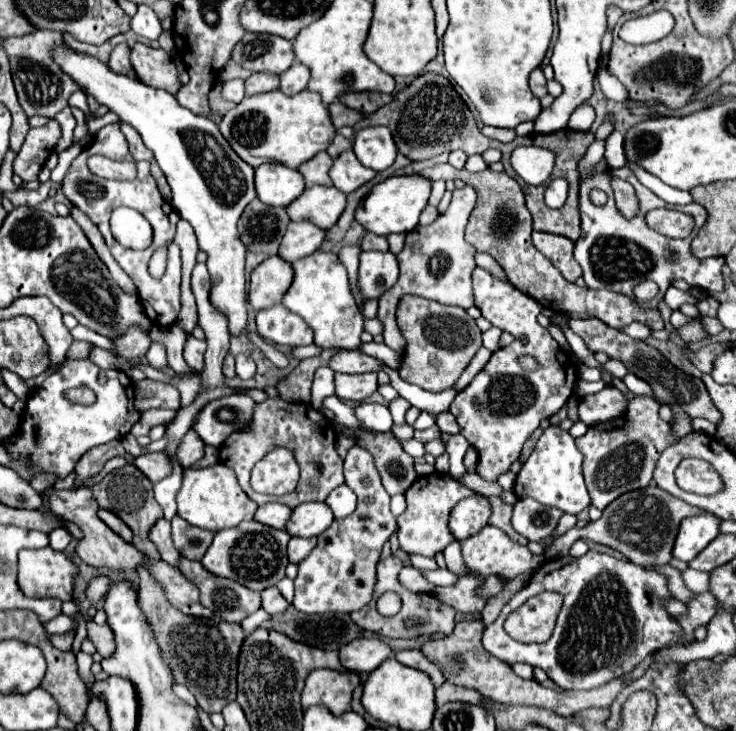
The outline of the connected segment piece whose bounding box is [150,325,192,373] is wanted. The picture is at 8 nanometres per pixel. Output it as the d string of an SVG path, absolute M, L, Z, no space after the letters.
M172 325L168 329L154 326L150 331L150 337L152 341L160 341L160 343L166 345L168 363L174 371L178 371L178 373L190 373L192 371L192 367L188 367L188 363L182 357L184 343L186 343L186 337L188 337L188 333L182 327Z

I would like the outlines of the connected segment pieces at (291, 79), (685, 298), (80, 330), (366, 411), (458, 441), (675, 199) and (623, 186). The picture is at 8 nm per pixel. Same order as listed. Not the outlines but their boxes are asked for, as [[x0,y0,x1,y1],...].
[[280,61,310,95],[664,289,698,311],[70,324,115,354],[356,403,392,431],[446,434,470,479],[628,163,692,205],[612,177,638,217]]

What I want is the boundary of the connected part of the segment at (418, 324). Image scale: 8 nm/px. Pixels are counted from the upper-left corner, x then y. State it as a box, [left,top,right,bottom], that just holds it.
[396,295,482,393]

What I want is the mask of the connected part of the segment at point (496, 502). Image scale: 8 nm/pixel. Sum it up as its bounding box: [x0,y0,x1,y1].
[488,497,528,545]

